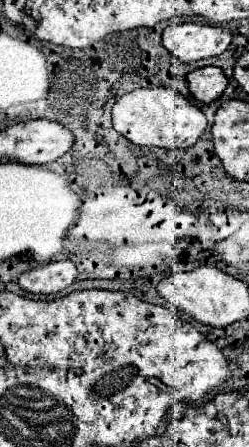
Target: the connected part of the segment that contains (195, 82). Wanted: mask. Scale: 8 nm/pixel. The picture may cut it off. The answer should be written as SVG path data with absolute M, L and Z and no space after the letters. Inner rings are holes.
M217 66L199 68L199 70L191 72L191 74L187 76L187 80L189 80L189 90L191 90L191 94L193 94L199 102L205 102L205 104L217 100L217 98L225 92L227 82L229 82L227 76L223 74L223 70L217 68Z

